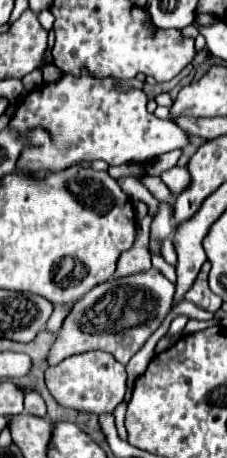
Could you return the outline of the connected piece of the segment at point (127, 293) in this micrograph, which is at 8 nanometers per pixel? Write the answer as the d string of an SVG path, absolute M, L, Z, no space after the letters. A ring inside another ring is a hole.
M158 268L102 282L94 286L78 302L74 302L68 318L62 324L56 344L48 354L48 362L58 364L72 354L82 354L88 350L104 350L110 352L120 364L128 364L128 360L144 346L144 342L152 336L152 332L158 330L158 326L170 312L172 304L174 304L174 284ZM126 338L130 338L130 342L124 346Z

